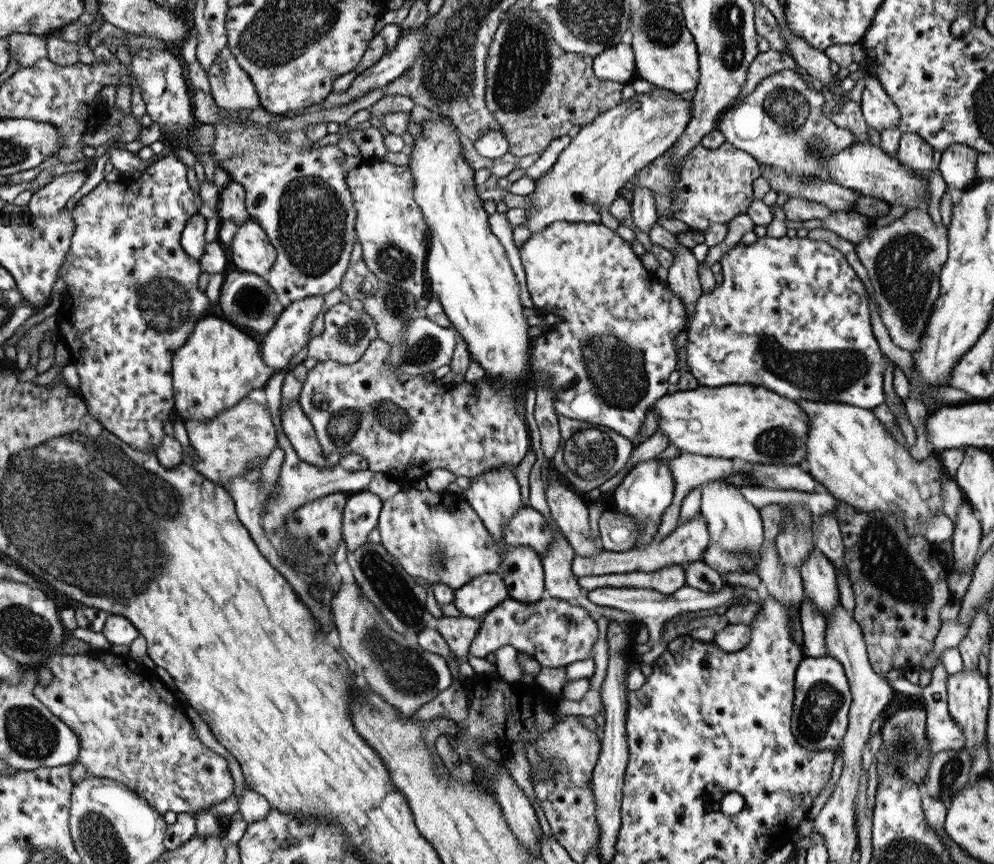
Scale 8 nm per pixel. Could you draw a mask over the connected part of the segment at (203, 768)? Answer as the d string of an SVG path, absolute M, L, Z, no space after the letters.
M98 652L62 655L56 653L45 660L50 668L53 679L49 685L38 683L33 691L39 702L46 706L52 714L58 716L62 722L74 732L80 732L80 760L90 775L114 779L118 783L128 785L138 795L143 796L156 809L156 812L194 814L198 810L210 809L212 804L216 805L232 795L234 790L234 778L228 770L226 760L222 755L206 748L192 724L178 704L176 696L168 692L160 680L148 672L147 666L142 662L130 660L128 654L120 655L114 668L104 664L98 658Z

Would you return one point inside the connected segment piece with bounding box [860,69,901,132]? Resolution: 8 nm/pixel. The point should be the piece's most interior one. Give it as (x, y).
(879, 112)

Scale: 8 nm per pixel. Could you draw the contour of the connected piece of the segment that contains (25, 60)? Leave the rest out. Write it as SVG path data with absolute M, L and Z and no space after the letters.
M8 34L2 39L10 43L10 60L18 62L18 69L32 66L48 54L45 36L34 34Z

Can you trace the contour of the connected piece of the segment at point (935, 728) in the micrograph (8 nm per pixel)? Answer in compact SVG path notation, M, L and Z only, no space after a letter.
M939 655L938 663L934 666L931 683L922 688L927 712L926 737L932 756L944 750L964 749L962 728L949 715L946 700L948 676Z

